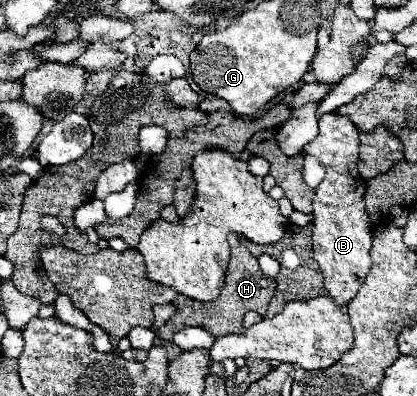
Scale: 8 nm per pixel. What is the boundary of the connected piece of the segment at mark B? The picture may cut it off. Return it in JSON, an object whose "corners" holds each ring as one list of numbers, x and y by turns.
{"corners":[[337,114,321,116,321,164,327,174,313,198,313,258,323,276,325,290,339,306,345,306,359,290,371,268,371,228,365,216,365,180,357,172,359,130,349,118]]}

